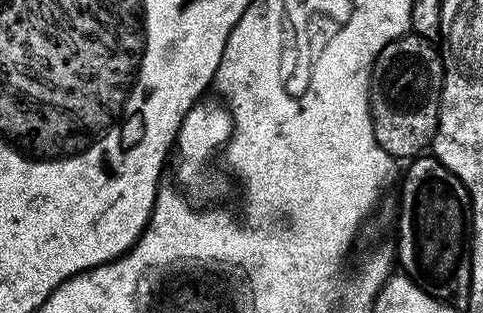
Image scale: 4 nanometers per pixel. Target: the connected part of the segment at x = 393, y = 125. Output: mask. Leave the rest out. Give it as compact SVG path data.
M409 34L390 42L378 54L372 67L372 81L368 84L368 105L374 126L374 138L382 150L393 158L415 158L431 145L440 126L440 95L444 85L444 61L440 59L437 45L421 36Z

